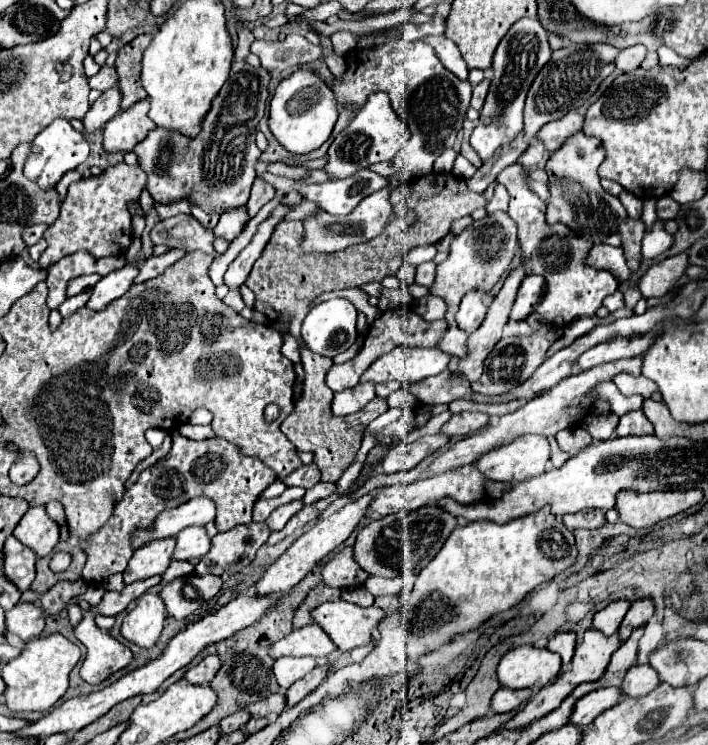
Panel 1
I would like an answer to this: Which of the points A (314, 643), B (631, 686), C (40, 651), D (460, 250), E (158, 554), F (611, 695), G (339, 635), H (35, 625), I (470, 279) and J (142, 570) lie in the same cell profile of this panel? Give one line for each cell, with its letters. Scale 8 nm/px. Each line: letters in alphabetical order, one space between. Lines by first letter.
A
B
C
D I
E J
F
G
H

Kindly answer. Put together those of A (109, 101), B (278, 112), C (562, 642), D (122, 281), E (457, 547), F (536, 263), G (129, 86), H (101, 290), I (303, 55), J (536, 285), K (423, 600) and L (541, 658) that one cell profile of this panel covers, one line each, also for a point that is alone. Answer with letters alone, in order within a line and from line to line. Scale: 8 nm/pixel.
A
B
C
D H
E K
F
G
I
J
L

